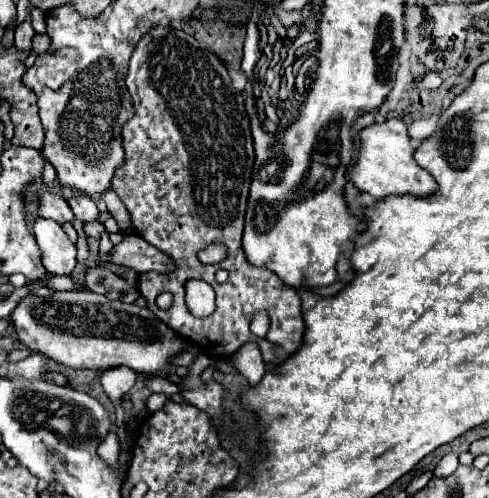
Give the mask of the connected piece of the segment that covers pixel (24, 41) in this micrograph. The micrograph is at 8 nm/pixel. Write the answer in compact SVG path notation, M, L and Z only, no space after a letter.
M25 19L21 25L17 25L17 29L15 29L15 45L17 45L17 49L27 51L31 47L33 35L35 35L35 31L33 31L33 25L31 25L29 19Z

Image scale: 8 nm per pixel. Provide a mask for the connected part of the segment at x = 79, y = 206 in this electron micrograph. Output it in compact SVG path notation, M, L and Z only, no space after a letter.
M75 195L69 199L69 205L75 213L75 217L83 223L89 223L89 221L97 221L99 219L99 209L95 207L95 203L85 197L85 195Z

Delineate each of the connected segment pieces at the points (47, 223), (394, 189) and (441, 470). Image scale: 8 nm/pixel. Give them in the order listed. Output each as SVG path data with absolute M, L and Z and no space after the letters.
M37 219L33 225L35 239L43 253L43 267L47 273L55 275L71 275L77 261L77 247L65 235L63 227L51 219Z
M387 119L381 125L369 125L361 133L361 147L359 159L351 169L351 179L355 187L363 193L373 195L375 199L385 199L389 195L413 195L413 197L427 197L433 195L439 187L433 177L417 165L413 159L415 147L411 145L411 137L407 135L407 125L401 119Z
M447 453L447 455L439 461L439 465L435 467L433 477L435 477L435 479L439 479L439 477L449 477L457 467L459 467L457 455L455 455L455 453Z

